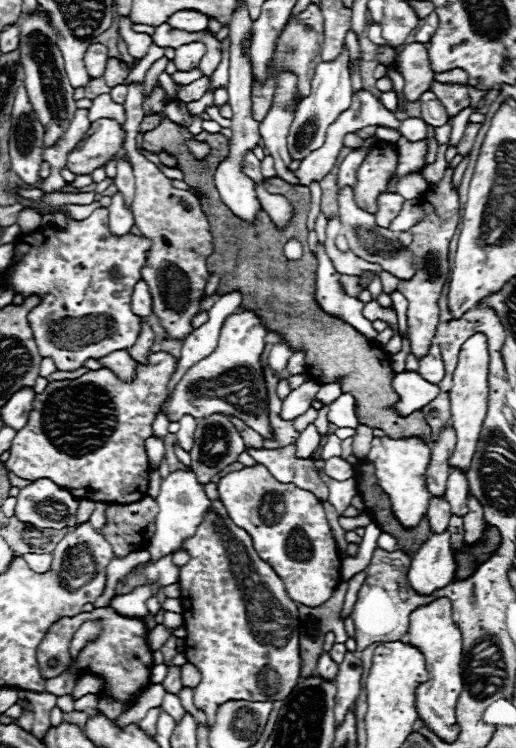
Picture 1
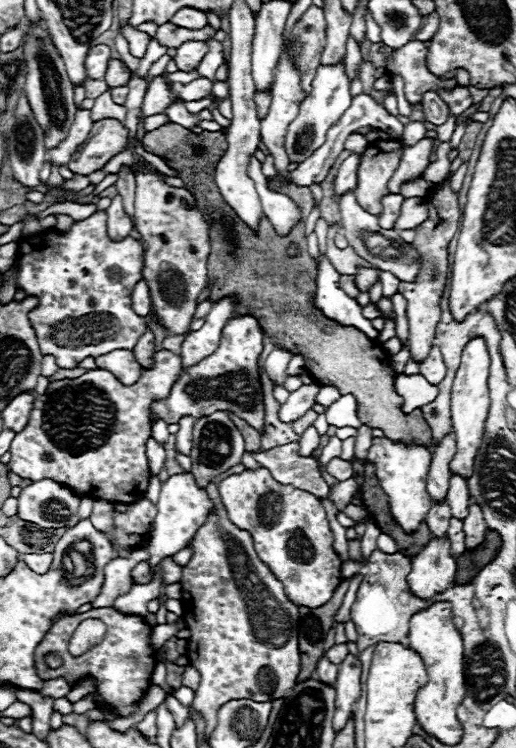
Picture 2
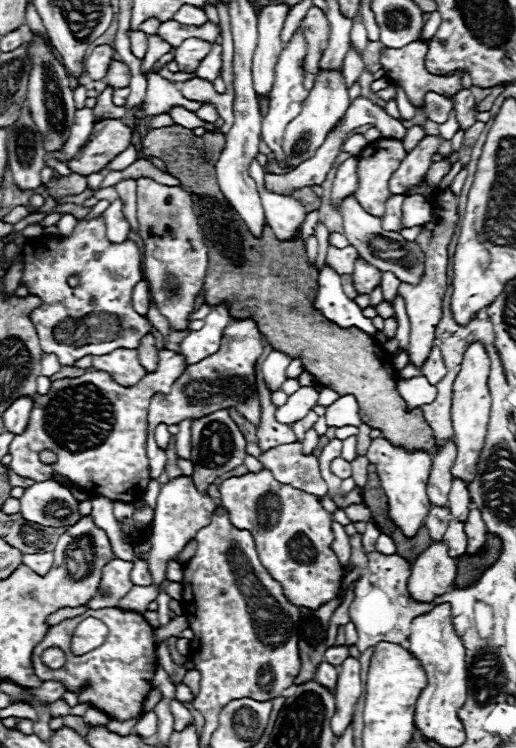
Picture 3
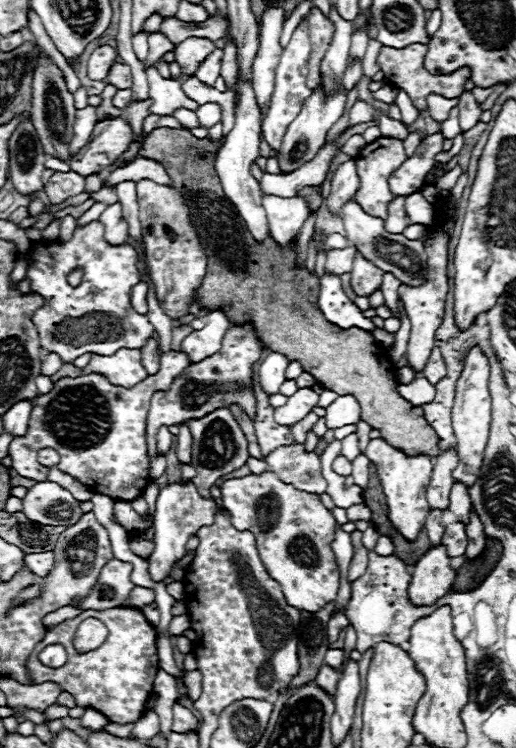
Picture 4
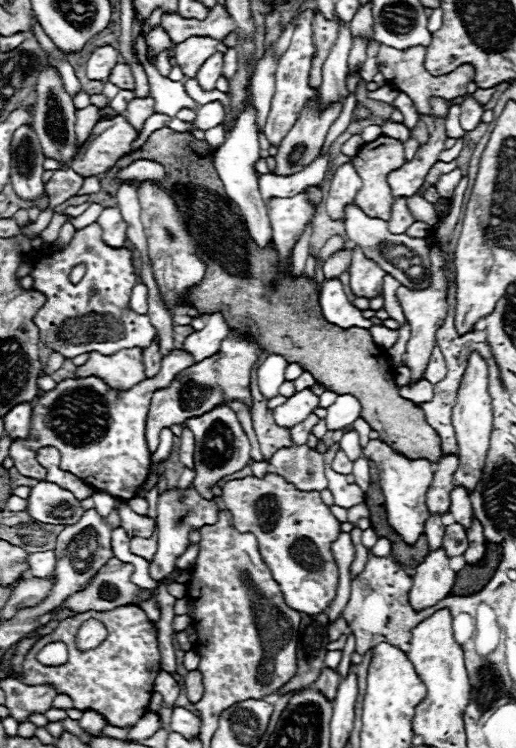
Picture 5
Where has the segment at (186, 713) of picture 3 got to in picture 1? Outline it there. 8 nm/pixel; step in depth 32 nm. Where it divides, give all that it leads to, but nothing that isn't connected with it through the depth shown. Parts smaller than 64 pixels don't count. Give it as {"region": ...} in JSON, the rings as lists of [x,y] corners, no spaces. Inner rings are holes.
{"region":[[[166,692],[164,700],[162,700],[162,708],[164,708],[174,720],[180,720],[182,714],[184,714],[184,708],[182,708],[182,704],[180,704],[180,698],[178,698],[176,694],[170,694],[170,692]]]}

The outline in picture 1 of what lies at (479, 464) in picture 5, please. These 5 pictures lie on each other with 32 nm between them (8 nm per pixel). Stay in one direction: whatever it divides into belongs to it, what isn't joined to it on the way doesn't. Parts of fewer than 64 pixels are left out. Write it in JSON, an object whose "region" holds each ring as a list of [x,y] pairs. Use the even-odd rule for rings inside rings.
{"region":[[[476,332],[472,334],[460,348],[458,354],[458,364],[454,370],[452,378],[452,388],[450,388],[450,408],[452,408],[452,426],[456,430],[456,448],[450,456],[450,466],[458,466],[460,470],[468,470],[472,456],[478,446],[482,422],[486,416],[488,408],[488,346],[486,346],[486,336]]]}

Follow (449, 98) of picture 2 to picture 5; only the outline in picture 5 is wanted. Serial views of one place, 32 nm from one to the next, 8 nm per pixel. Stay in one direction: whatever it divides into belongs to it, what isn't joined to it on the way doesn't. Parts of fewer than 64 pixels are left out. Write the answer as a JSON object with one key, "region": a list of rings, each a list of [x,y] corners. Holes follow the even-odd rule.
{"region":[[[466,94],[466,96],[462,96],[464,100],[460,102],[460,126],[468,132],[468,130],[474,130],[478,124],[480,124],[480,118],[482,118],[482,112],[484,112],[484,108],[482,108],[482,104],[478,104],[474,98],[472,98],[472,94]]]}

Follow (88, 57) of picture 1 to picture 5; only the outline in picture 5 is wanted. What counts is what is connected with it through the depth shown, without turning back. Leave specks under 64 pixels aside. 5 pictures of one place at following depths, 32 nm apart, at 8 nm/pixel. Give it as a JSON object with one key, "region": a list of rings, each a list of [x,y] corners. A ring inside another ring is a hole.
{"region":[[[112,46],[96,48],[90,60],[86,62],[86,76],[90,80],[106,80],[118,62],[118,56],[120,56],[118,50]]]}

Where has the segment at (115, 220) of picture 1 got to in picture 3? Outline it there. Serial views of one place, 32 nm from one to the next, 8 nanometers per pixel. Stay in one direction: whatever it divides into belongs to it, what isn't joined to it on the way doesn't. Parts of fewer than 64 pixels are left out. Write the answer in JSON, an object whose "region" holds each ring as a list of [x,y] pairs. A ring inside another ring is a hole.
{"region":[[[116,198],[106,210],[104,210],[104,222],[106,222],[106,238],[114,244],[124,242],[130,234],[130,224],[122,212],[122,200]]]}

